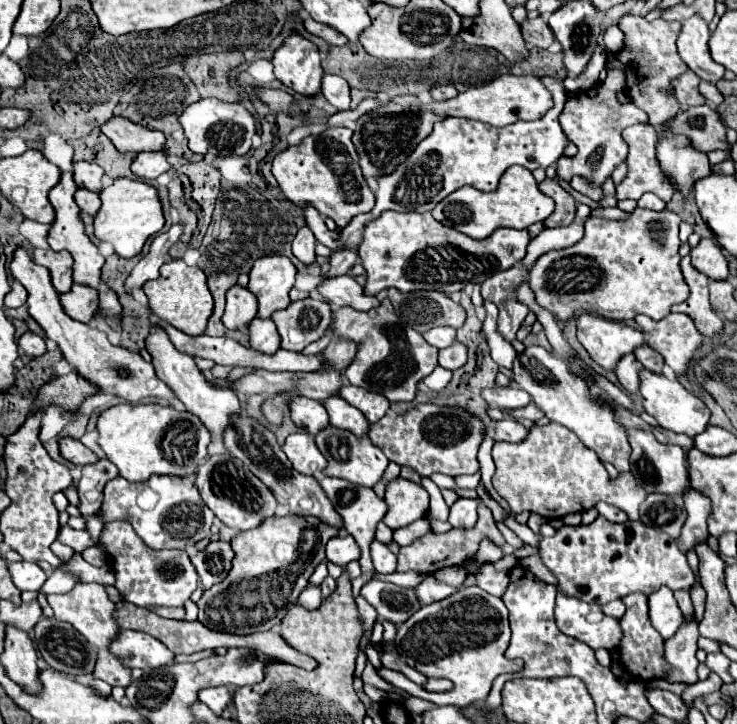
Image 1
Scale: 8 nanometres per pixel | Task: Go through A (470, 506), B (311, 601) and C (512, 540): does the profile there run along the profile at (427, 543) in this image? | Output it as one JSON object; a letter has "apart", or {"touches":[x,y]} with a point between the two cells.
{"A":{"touches":[474,524]},"B":"apart","C":{"touches":[501,534]}}

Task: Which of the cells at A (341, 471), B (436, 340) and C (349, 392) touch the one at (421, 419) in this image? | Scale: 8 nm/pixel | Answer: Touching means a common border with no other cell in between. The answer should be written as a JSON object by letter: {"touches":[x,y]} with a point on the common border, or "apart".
{"A":{"touches":[378,447]},"B":"apart","C":{"touches":[380,418]}}

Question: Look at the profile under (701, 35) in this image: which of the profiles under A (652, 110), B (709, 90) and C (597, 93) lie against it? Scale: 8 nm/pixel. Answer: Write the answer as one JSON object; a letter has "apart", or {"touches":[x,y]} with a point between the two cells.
{"A":{"touches":[677,48]},"B":{"touches":[708,81]},"C":"apart"}

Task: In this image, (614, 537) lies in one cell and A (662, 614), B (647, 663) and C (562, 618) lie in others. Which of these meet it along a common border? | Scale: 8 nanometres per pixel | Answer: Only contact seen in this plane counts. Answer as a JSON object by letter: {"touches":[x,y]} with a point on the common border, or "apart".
{"A":{"touches":[660,588]},"B":{"touches":[634,592]},"C":{"touches":[578,597]}}

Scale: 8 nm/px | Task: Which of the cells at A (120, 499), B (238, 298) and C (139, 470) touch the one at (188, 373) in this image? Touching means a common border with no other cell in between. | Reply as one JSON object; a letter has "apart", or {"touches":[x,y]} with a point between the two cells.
{"A":"apart","B":"apart","C":{"touches":[200,420]}}

